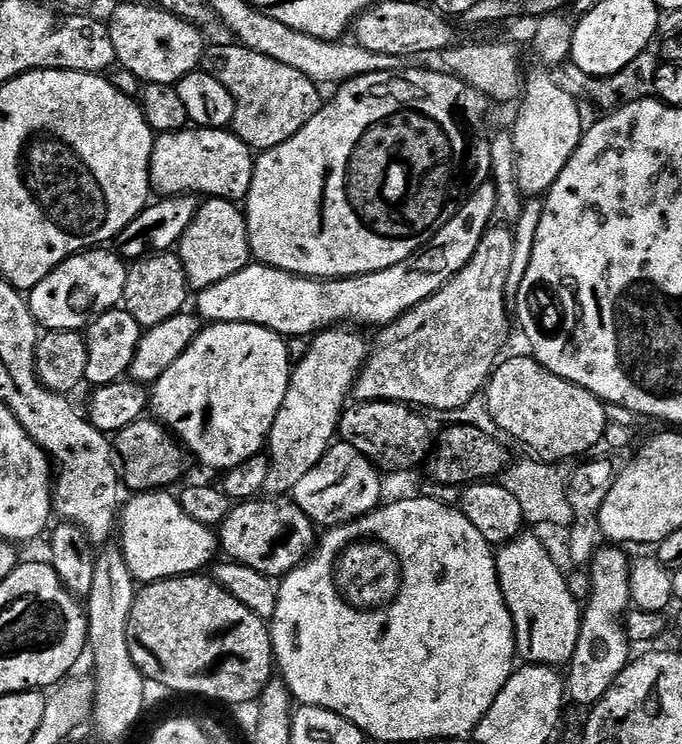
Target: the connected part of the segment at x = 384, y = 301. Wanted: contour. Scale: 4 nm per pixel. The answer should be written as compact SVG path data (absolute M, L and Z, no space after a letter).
M492 182L480 184L478 190L471 192L460 207L445 219L444 225L428 245L386 270L325 280L295 276L271 264L253 262L247 268L238 270L238 274L203 289L203 319L222 324L257 324L269 328L271 332L279 332L285 338L308 338L333 326L347 325L347 320L353 320L356 324L387 326L435 292L442 291L472 261L493 223L495 208L492 202L495 199L495 185Z

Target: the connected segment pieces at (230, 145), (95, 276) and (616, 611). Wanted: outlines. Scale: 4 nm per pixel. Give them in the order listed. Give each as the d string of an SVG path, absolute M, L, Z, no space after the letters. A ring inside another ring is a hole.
M195 126L185 127L179 132L166 132L156 136L156 145L152 151L152 167L150 169L152 173L152 187L159 195L164 198L180 198L185 194L192 194L188 192L201 192L201 197L204 198L223 198L230 201L235 201L237 199L236 195L247 193L250 185L252 185L252 169L254 167L253 157L248 157L250 155L250 149L248 149L243 142L237 138L231 131L225 130L223 132L220 126L213 126L211 128L197 128Z
M104 246L80 252L64 260L42 282L27 293L26 308L41 329L50 332L80 332L97 316L115 309L123 301L129 265Z
M605 552L599 553L593 561L591 596L582 608L580 633L574 654L570 657L572 673L566 676L566 696L576 704L595 706L611 690L622 670L629 664L630 643L624 631L625 615L631 603L629 569L608 568L612 558Z

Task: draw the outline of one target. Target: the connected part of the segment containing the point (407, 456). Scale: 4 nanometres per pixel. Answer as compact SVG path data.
M395 400L356 402L340 417L338 436L371 460L377 469L400 472L403 468L414 467L423 458L424 451L426 456L434 444L434 432L432 436L427 422L419 414L415 407L398 404Z

